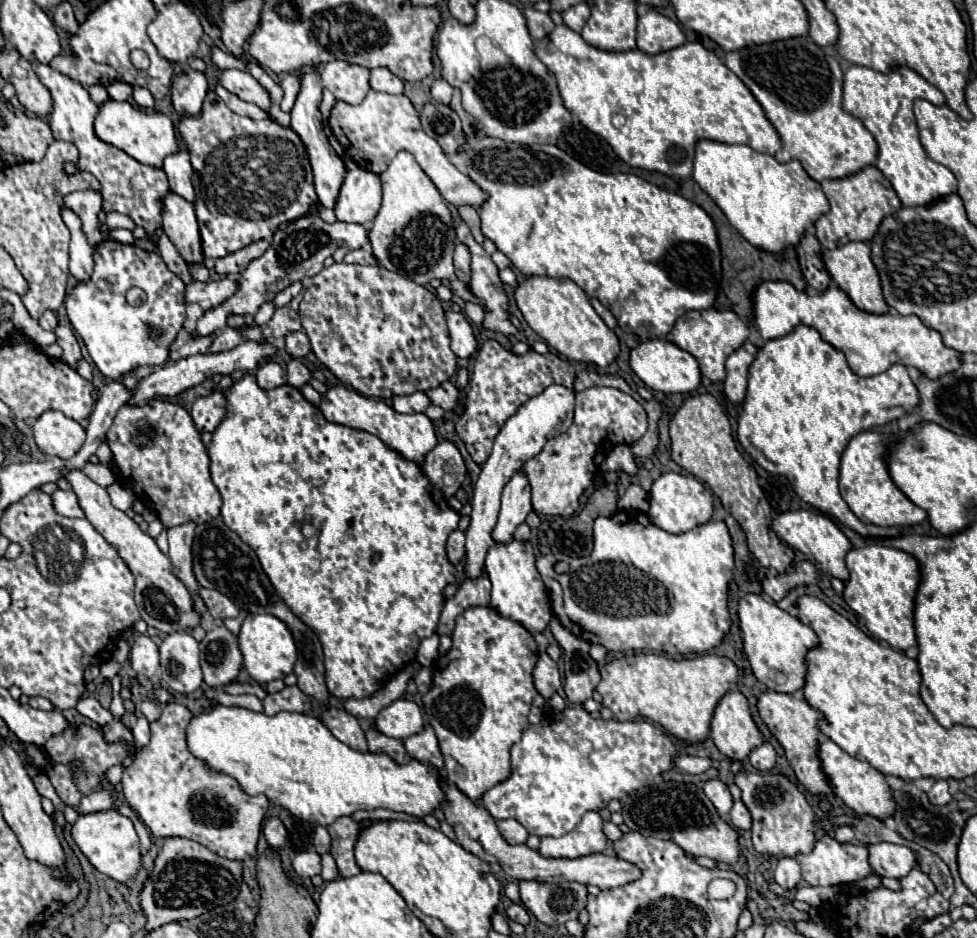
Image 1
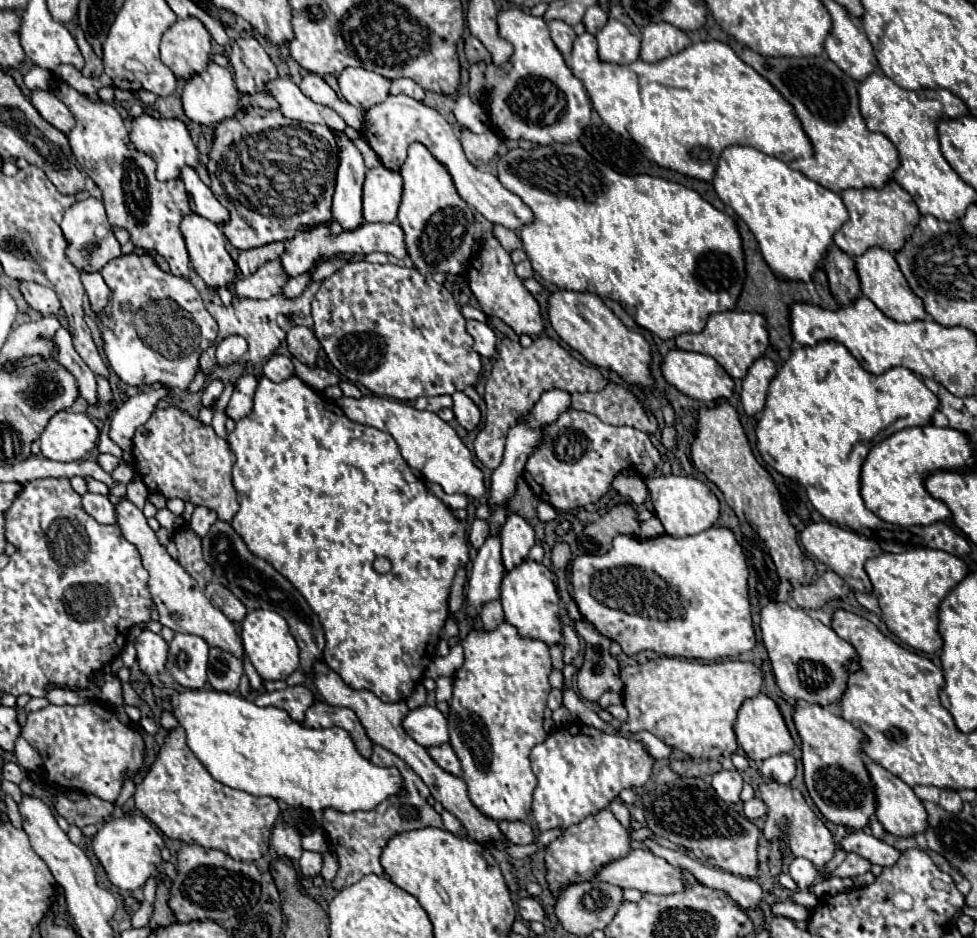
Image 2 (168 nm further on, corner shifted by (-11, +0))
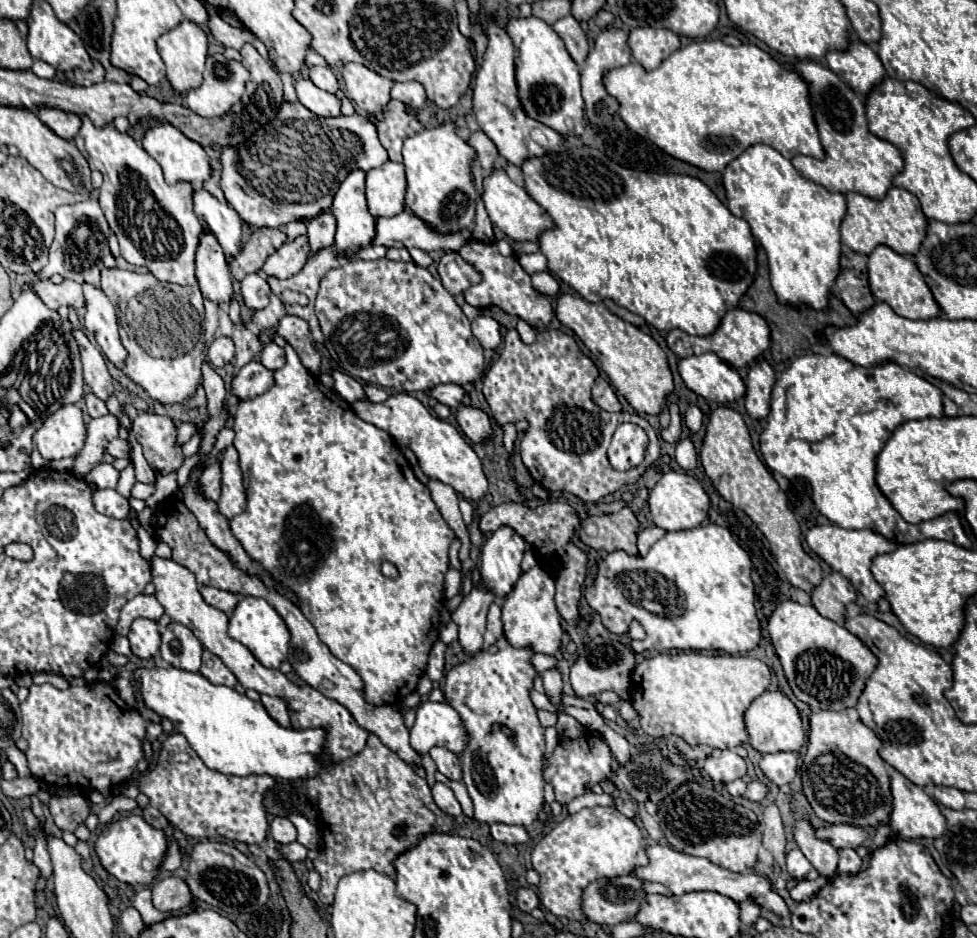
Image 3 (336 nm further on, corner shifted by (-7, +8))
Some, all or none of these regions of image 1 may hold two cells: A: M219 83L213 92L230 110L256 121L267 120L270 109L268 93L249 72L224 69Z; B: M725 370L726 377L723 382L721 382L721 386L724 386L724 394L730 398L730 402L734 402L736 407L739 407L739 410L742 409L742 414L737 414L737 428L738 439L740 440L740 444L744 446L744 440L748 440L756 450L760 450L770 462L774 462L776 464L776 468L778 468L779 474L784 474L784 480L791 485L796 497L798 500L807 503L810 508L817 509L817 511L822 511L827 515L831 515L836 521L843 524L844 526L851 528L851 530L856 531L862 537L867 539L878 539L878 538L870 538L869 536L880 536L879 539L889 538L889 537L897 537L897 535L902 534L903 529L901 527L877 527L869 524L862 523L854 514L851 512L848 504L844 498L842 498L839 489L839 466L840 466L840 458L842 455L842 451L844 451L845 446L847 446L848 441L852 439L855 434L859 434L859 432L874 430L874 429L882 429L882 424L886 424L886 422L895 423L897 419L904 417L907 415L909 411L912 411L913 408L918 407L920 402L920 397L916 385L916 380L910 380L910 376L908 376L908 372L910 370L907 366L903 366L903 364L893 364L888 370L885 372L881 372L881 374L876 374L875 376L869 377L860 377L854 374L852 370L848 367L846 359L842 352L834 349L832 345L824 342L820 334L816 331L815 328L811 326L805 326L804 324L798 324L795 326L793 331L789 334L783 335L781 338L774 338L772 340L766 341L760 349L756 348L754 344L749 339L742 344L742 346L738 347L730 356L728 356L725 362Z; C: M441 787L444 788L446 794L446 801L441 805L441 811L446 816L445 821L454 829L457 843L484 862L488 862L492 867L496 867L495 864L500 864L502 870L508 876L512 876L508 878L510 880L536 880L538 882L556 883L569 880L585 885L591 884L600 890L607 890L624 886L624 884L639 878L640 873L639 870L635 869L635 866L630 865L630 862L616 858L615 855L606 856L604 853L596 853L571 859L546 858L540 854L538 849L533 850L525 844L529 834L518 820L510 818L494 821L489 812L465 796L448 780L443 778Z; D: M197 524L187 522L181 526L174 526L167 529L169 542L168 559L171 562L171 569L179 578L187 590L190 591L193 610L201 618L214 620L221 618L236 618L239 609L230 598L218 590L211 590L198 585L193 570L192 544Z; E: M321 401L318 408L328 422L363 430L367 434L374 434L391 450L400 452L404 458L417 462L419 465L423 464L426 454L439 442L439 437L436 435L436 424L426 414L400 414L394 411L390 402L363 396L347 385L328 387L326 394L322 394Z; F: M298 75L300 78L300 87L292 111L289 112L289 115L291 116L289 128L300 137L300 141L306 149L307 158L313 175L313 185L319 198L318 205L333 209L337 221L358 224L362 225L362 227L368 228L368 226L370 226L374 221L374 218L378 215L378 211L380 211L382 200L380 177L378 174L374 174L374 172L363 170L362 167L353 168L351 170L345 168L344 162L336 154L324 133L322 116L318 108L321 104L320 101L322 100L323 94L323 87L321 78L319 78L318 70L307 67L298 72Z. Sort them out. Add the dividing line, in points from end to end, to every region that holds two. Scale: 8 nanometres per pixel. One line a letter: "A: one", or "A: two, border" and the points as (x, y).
A: two, border (219, 85), (235, 93), (241, 99), (259, 105), (268, 112)
B: two, border (758, 348), (747, 367), (745, 394), (739, 406)
C: two, border (496, 821), (495, 824), (499, 833), (509, 843), (524, 844)
D: two, border (201, 587), (198, 592), (208, 615)
E: one
F: two, border (347, 170), (338, 187), (333, 208)

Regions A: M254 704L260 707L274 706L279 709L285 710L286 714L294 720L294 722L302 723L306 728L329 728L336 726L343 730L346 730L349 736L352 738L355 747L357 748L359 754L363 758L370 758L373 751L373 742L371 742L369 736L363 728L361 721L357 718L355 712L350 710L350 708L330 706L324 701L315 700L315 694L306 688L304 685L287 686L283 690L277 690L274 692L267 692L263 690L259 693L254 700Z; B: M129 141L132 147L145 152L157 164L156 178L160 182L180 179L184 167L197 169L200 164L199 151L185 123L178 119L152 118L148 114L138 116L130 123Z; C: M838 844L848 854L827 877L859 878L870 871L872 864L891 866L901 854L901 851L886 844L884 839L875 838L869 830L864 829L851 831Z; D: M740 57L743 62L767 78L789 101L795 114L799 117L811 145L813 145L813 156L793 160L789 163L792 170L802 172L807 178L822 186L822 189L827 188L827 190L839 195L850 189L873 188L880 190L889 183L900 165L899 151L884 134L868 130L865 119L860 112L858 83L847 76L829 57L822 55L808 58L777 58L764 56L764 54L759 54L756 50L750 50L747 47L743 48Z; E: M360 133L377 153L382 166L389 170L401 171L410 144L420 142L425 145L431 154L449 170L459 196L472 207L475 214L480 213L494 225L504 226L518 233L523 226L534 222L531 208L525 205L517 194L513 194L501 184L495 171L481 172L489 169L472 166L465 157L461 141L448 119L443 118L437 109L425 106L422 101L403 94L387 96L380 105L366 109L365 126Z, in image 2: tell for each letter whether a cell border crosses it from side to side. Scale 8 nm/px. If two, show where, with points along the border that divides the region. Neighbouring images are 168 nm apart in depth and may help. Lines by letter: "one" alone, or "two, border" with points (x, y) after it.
A: two, border (315, 700), (305, 710), (302, 723)
B: one
C: two, border (848, 853), (858, 853), (871, 864)
D: one
E: one

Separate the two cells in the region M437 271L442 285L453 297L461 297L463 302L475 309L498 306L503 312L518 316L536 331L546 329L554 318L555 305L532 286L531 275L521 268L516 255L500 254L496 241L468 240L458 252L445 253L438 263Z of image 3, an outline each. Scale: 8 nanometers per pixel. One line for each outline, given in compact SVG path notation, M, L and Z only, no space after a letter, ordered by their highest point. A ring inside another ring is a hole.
M475 239L468 240L458 250L458 254L481 275L479 283L469 286L462 293L463 302L471 304L475 309L498 306L503 312L518 316L536 331L542 331L548 327L549 322L554 318L555 305L551 304L546 295L540 294L532 286L531 275L521 268L516 255L503 256L500 254L496 241L479 242Z
M458 252L445 253L438 263L437 271L442 285L456 298L461 297L466 288L481 280L481 275Z

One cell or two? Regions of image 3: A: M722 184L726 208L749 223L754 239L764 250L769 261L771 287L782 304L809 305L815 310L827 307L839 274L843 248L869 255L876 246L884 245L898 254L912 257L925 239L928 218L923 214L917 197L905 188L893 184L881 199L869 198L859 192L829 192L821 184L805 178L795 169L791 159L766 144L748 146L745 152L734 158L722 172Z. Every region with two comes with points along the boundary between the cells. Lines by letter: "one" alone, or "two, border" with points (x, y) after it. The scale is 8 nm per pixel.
A: two, border (844, 194), (846, 211), (839, 224), (839, 239), (843, 247)

